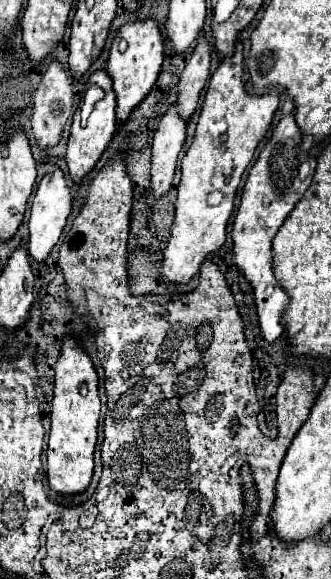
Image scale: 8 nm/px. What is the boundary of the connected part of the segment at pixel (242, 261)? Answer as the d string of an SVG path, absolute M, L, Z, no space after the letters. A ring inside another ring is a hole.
M293 114L285 116L273 130L273 136L261 150L257 162L249 170L249 178L245 182L241 204L233 220L233 260L241 276L251 284L255 308L257 308L257 320L261 328L261 336L265 342L273 344L281 334L283 326L279 324L281 312L285 304L289 302L289 296L285 290L273 280L273 258L271 258L271 240L285 222L285 218L291 214L295 204L301 200L305 190L309 188L315 172L315 158L305 148L303 134L299 132Z

